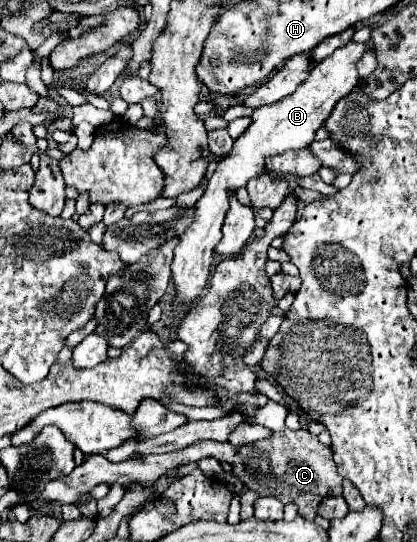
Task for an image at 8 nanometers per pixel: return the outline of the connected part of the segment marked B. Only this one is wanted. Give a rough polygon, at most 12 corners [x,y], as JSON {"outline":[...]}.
{"outline":[[370,40],[320,62],[252,112],[174,248],[178,300],[200,296],[230,196],[266,156],[310,146],[358,84]]}

